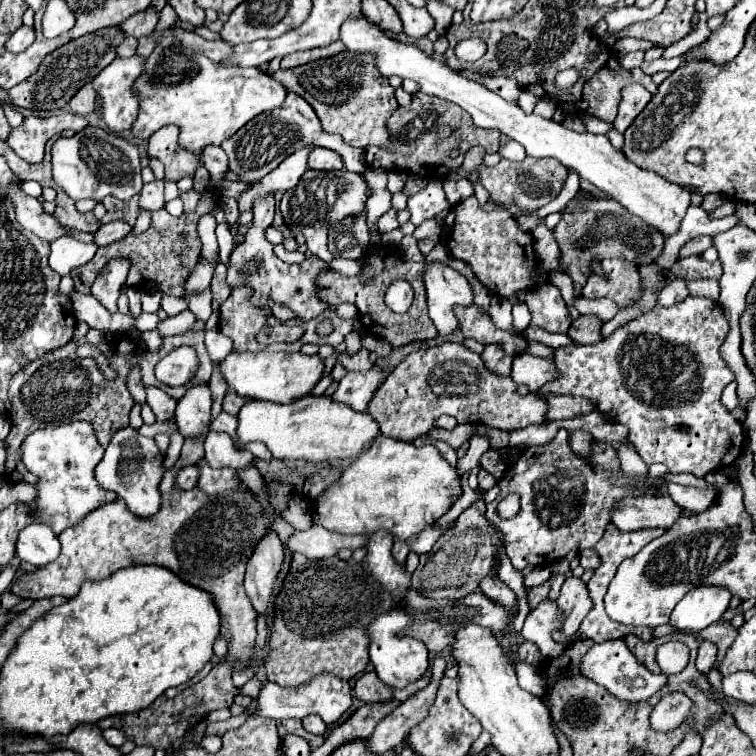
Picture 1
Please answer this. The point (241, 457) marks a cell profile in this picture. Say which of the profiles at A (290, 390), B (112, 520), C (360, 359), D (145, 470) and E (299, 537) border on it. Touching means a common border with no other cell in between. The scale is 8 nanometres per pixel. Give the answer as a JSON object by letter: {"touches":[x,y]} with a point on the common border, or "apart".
{"A":"apart","B":{"touches":[203,443]},"C":"apart","D":"apart","E":"apart"}

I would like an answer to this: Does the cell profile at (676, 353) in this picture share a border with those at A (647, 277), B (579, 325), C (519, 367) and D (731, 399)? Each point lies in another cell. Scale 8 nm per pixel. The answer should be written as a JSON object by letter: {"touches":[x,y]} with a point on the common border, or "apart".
{"A":{"touches":[630,320]},"B":{"touches":[588,344]},"C":{"touches":[553,377]},"D":{"touches":[722,394]}}

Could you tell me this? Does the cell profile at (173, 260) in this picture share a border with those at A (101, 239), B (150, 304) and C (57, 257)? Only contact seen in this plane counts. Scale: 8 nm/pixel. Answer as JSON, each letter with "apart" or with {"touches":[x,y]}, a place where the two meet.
{"A":{"touches":[115,241]},"B":{"touches":[153,290]},"C":{"touches":[85,263]}}

